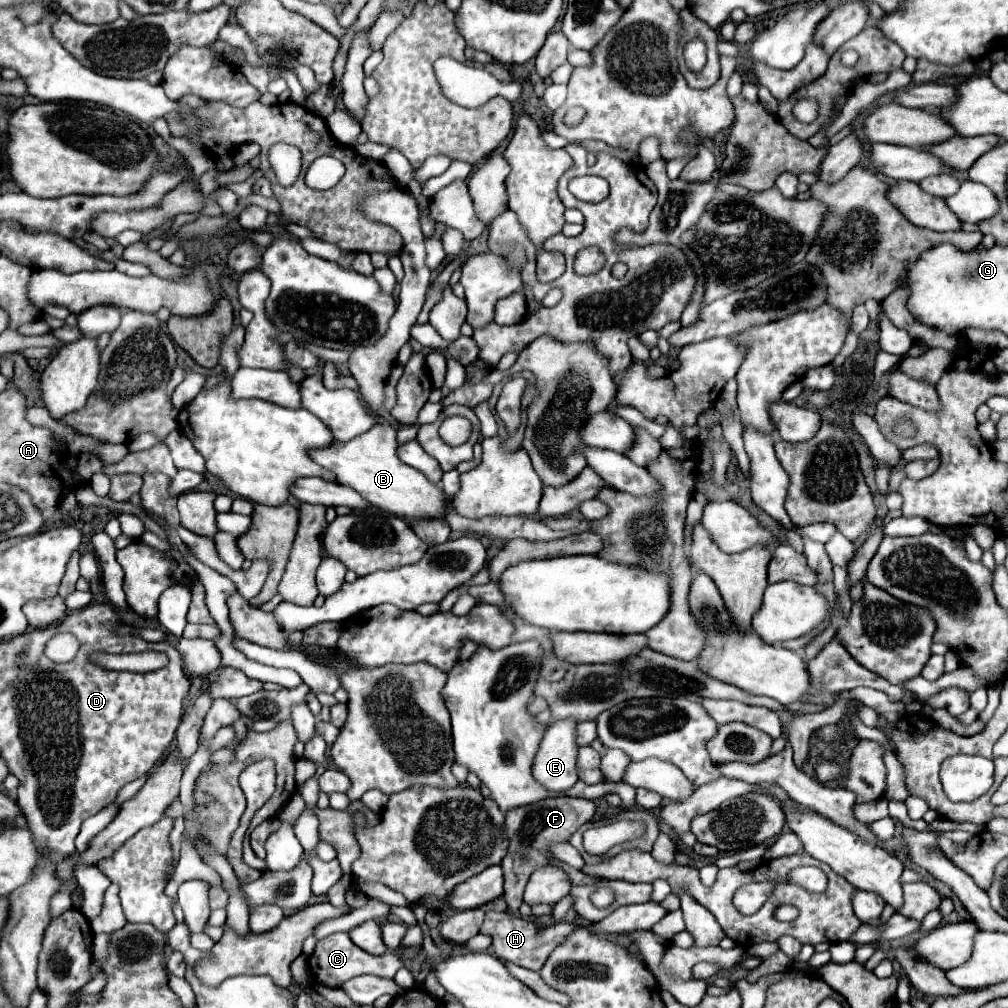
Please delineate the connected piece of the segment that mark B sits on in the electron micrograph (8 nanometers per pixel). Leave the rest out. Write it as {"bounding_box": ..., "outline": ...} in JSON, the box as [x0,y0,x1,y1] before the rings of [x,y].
{"bounding_box":[308,424,446,518],"outline":[[[376,424],[368,432],[352,438],[350,442],[332,442],[324,448],[314,448],[308,456],[330,470],[336,476],[336,482],[350,486],[372,506],[386,512],[394,512],[402,518],[436,518],[446,514],[446,494],[432,482],[424,478],[416,468],[400,462],[396,442],[396,430],[390,424]]]}

